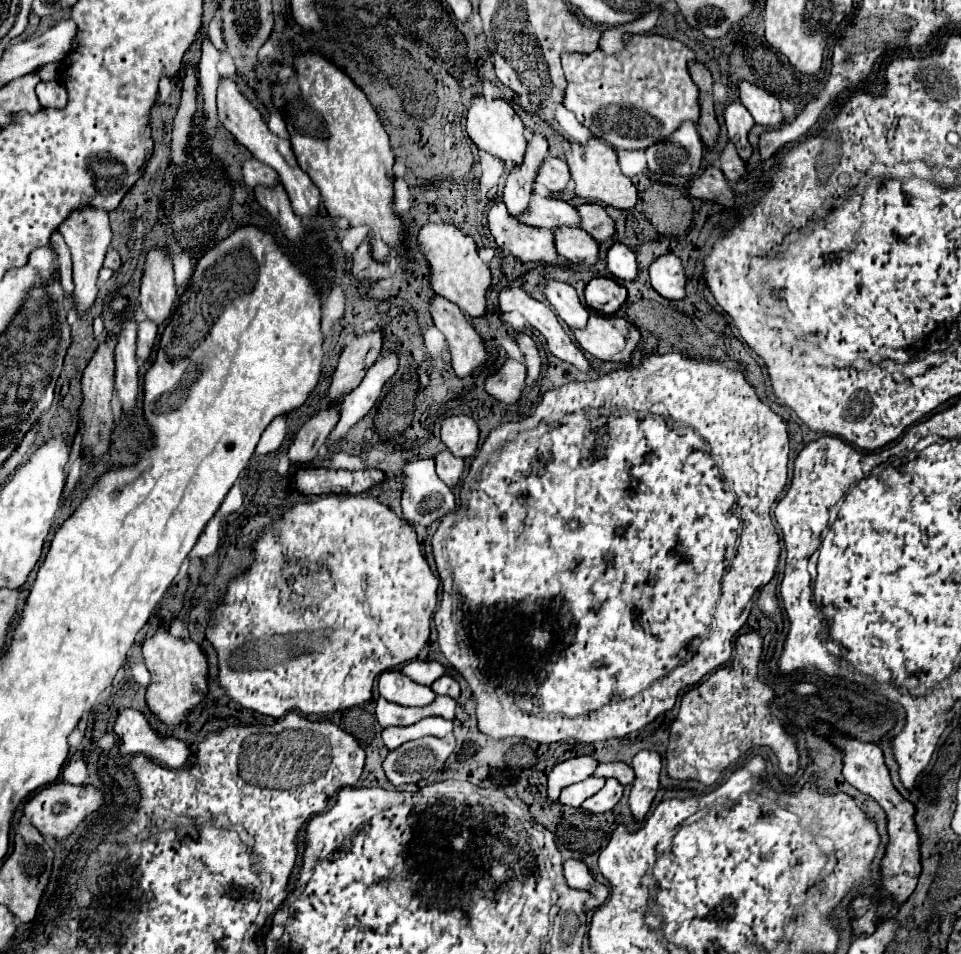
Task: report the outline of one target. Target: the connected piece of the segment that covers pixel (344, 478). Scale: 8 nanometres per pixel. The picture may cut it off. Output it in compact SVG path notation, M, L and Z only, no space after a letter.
M304 468L294 476L294 488L308 496L320 494L362 494L386 480L382 470L332 470L332 468Z

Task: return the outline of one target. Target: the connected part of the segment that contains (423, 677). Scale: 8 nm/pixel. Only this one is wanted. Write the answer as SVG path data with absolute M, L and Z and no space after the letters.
M412 660L402 668L402 672L406 672L406 676L410 676L418 684L432 686L440 676L444 676L446 670L436 660Z

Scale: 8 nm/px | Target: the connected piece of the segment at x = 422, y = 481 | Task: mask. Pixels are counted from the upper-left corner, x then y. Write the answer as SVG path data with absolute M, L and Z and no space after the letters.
M432 458L406 464L404 474L406 474L406 480L404 480L404 494L402 494L402 514L410 524L430 526L432 522L458 510L454 492L436 476L436 466Z

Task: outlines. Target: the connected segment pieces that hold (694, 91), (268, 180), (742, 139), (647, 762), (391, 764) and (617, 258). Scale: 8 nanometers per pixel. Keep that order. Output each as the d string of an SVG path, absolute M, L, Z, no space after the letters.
M642 34L628 38L628 44L618 54L604 54L594 50L590 54L562 54L562 68L568 80L564 106L576 114L576 118L592 130L594 136L600 136L618 150L646 150L652 144L668 138L670 132L676 132L680 124L694 122L700 118L700 90L688 72L688 62L696 60L694 50L690 50L680 40L664 38L660 34Z
M256 158L244 162L242 170L244 170L244 182L246 182L246 186L250 186L250 188L256 188L256 186L274 188L276 184L280 184L280 176L276 176L276 170L268 168L266 164L262 164L262 162L256 160Z
M730 102L730 104L726 104L724 120L726 120L726 128L728 128L728 138L736 144L738 154L744 160L748 160L752 156L752 144L748 140L748 134L754 126L750 112L740 102Z
M642 750L634 756L632 768L636 772L636 780L630 792L630 810L636 820L642 820L660 788L662 756L652 750Z
M420 738L404 742L400 748L388 752L384 760L384 770L388 780L398 786L406 782L420 782L432 772L438 772L446 758L454 752L456 740L446 738Z
M614 244L608 250L606 256L608 262L608 270L620 278L620 280L628 280L634 282L638 278L638 262L636 262L636 252L626 248L624 244Z

